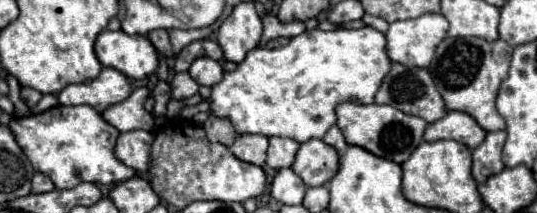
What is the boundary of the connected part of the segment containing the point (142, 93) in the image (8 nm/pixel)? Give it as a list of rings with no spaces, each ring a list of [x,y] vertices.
[[[136,88],[122,104],[110,106],[102,116],[116,126],[120,132],[130,130],[152,130],[152,114],[144,110],[144,100],[148,98],[148,88]]]

